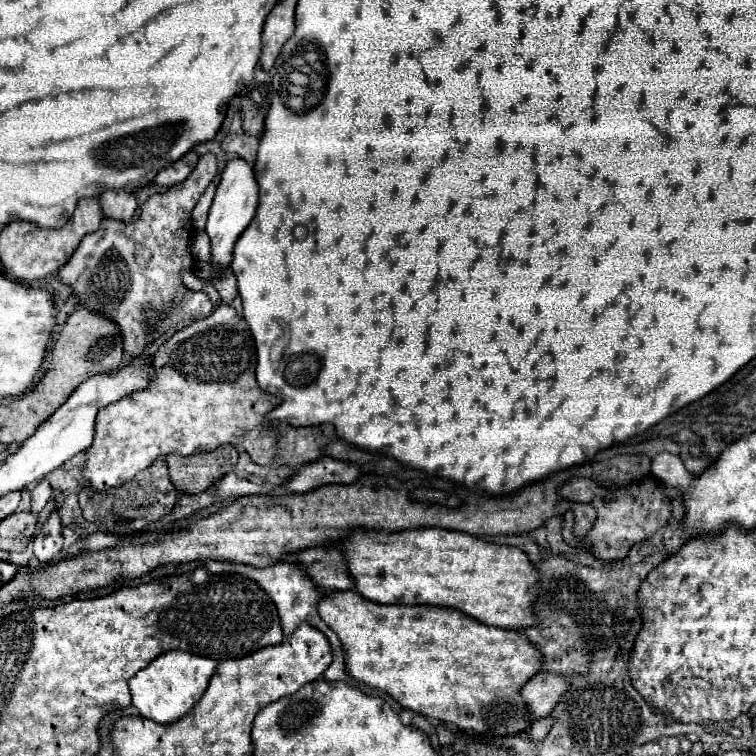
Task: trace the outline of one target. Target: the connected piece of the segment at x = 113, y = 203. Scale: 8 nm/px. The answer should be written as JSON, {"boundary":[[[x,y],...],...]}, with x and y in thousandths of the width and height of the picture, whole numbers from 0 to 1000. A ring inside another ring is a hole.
{"boundary":[[[146,250],[135,255],[132,269],[138,274],[138,284],[156,292],[172,292],[183,276],[183,266],[177,255],[167,250]]]}

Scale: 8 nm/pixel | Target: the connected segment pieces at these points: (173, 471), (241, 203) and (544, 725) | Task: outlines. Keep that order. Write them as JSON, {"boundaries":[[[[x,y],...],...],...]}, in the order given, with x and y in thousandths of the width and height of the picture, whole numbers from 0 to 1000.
{"boundaries":[[[[307,589],[288,591],[278,599],[259,599],[254,604],[220,602],[220,615],[230,644],[241,652],[267,652],[291,636],[312,618],[315,597]]],[[[307,210],[302,213],[299,224],[294,226],[291,242],[286,247],[286,258],[280,266],[280,274],[275,279],[275,295],[272,308],[278,313],[278,345],[262,345],[257,364],[272,374],[283,374],[294,366],[294,358],[304,353],[307,348],[307,332],[312,324],[312,316],[320,311],[320,306],[331,298],[336,282],[341,274],[341,242],[336,237],[333,221],[323,210]]],[[[725,946],[725,948],[720,948],[720,951],[706,954],[706,959],[701,962],[701,967],[696,967],[696,970],[690,970],[690,972],[698,975],[698,978],[720,978],[722,970],[728,967],[728,962],[730,962],[730,948]]]]}

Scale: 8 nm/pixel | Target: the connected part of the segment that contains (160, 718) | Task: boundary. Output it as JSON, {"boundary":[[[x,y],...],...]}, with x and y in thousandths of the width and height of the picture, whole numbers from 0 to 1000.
{"boundary":[[[220,861],[209,866],[193,885],[183,888],[172,898],[175,933],[185,940],[188,948],[206,956],[228,956],[254,940],[267,917],[275,909],[275,901],[286,885],[286,874],[246,861]]]}

